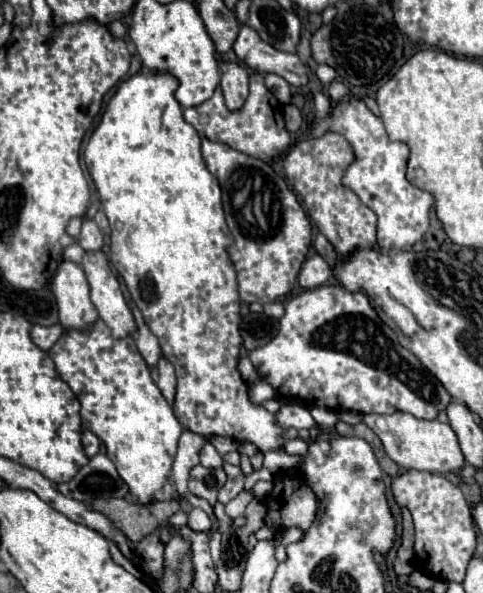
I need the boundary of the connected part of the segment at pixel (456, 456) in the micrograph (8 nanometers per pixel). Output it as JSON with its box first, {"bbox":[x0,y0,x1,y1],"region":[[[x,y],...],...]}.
{"bbox":[363,412,463,472],"region":[[[393,412],[387,416],[367,414],[363,422],[379,436],[385,454],[397,462],[403,470],[425,470],[425,472],[459,472],[463,468],[463,452],[459,448],[457,436],[449,424],[439,420],[419,420],[407,412]]]}

